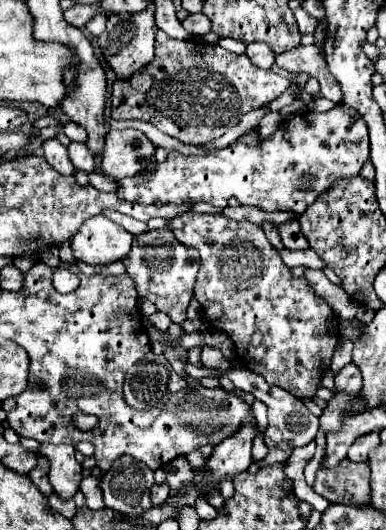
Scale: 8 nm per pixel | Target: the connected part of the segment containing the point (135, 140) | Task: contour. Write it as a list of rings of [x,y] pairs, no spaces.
[[[109,130],[101,154],[101,172],[113,180],[139,174],[155,156],[155,144],[139,130]]]

